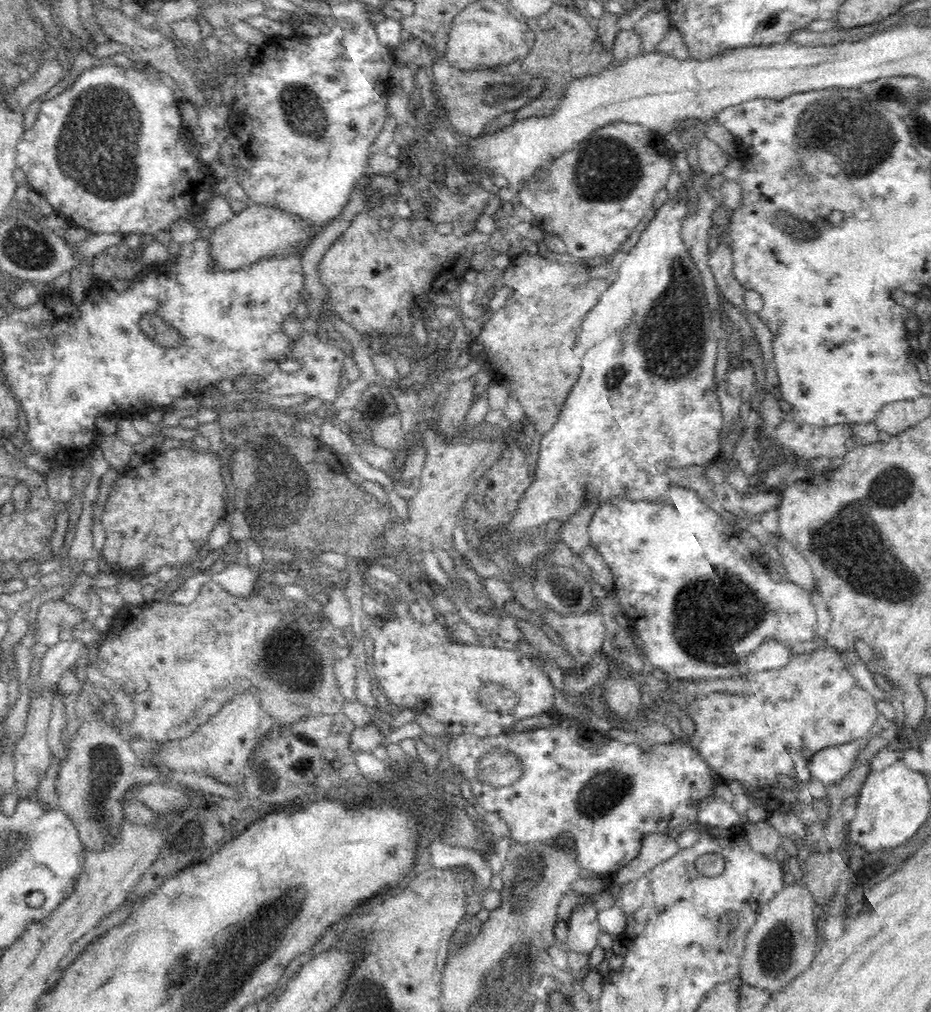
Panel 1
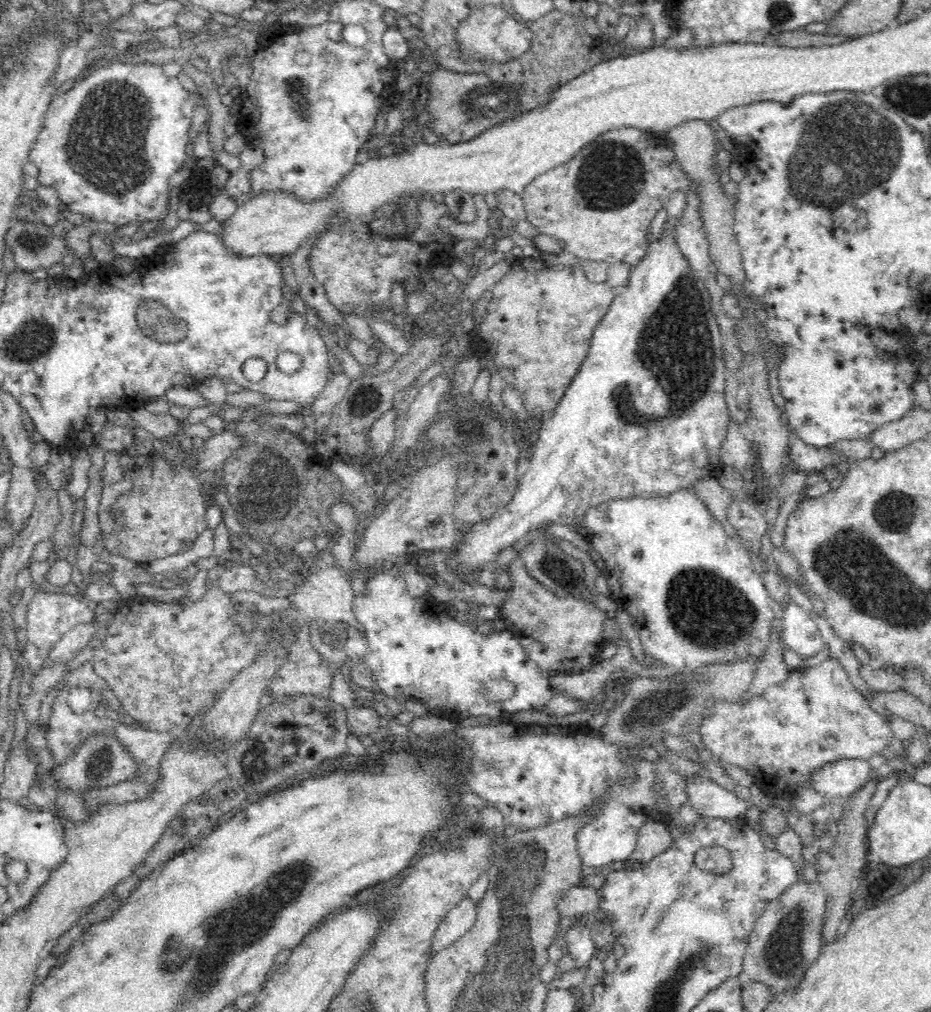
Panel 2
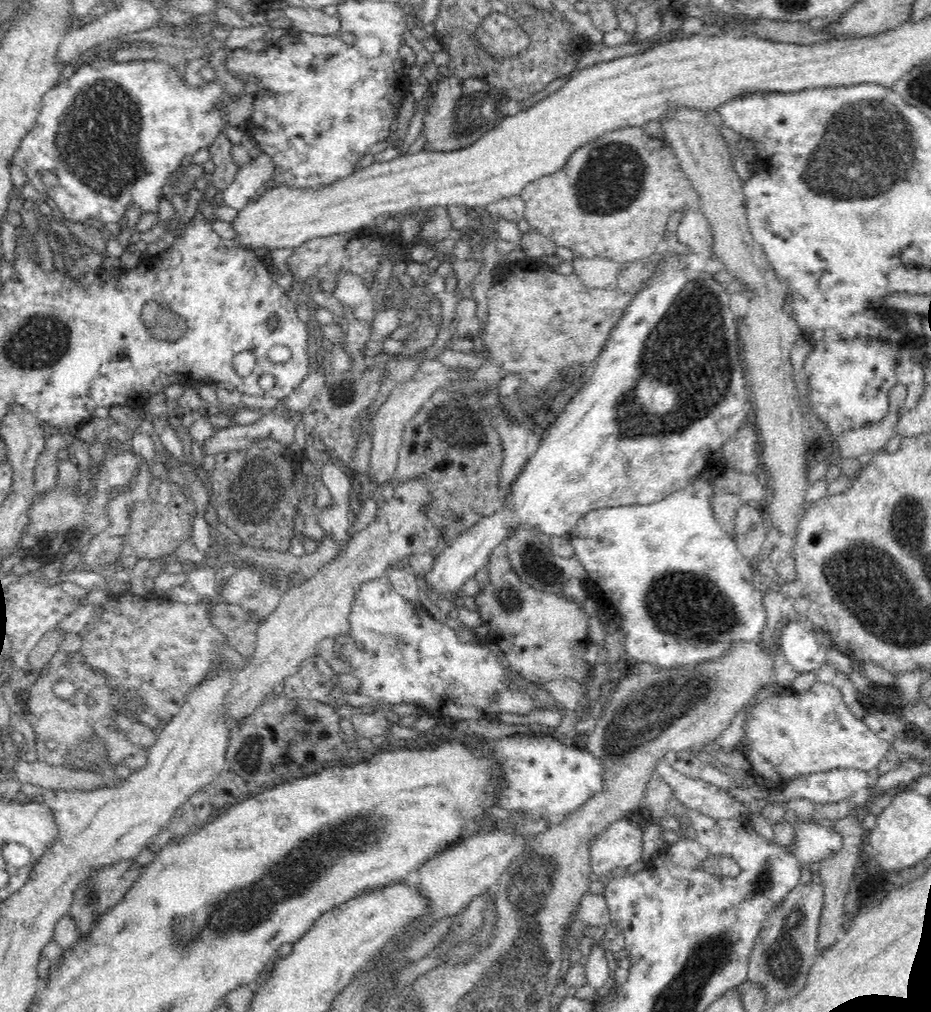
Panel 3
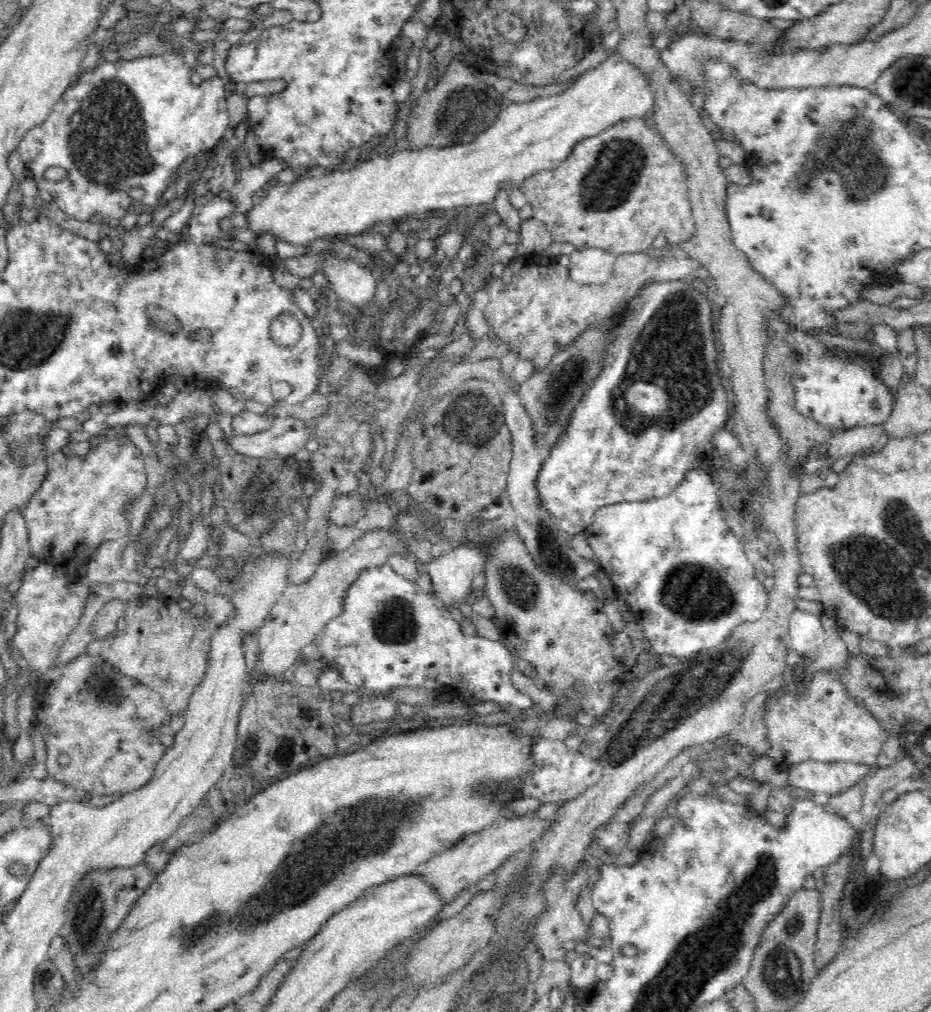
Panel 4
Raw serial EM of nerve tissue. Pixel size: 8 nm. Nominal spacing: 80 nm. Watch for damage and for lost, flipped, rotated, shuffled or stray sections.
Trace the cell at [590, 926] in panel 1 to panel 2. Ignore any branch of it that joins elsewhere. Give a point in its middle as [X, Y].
[582, 947]

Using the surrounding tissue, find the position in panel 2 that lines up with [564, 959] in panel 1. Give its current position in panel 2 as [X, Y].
[558, 956]

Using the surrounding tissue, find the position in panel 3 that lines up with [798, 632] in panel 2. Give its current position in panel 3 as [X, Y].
[795, 649]

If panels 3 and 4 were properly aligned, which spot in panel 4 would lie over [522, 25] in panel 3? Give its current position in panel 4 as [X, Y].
[525, 20]

